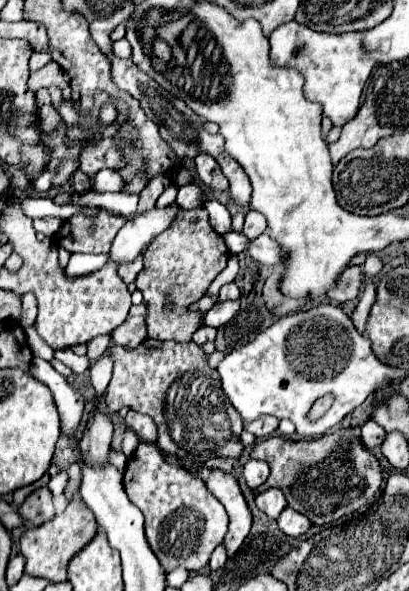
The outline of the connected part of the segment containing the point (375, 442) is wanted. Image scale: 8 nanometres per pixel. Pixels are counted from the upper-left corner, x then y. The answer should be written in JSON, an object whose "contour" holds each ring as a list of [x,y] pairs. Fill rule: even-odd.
{"contour":[[[372,419],[362,425],[362,441],[368,445],[368,449],[380,447],[382,441],[384,441],[384,437],[386,437],[384,429],[378,423],[374,423]]]}

